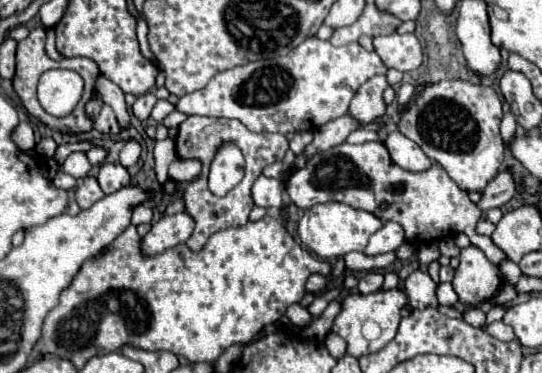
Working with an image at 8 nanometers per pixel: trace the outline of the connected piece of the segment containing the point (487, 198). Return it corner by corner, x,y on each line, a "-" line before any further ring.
501,171
489,185
483,189
483,199
477,203
481,211
487,211
491,207
505,205
515,195
517,183
511,171

